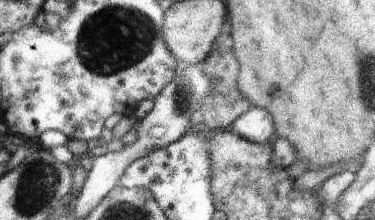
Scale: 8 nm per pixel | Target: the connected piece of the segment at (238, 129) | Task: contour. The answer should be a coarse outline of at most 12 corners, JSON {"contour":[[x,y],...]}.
{"contour":[[250,107],[233,124],[248,142],[272,140],[272,116]]}

